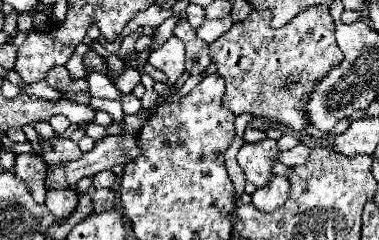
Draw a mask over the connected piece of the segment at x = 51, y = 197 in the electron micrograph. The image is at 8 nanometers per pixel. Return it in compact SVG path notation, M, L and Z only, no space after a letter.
M59 189L59 191L49 191L45 205L47 209L57 217L65 219L69 217L79 203L79 193L75 189Z

